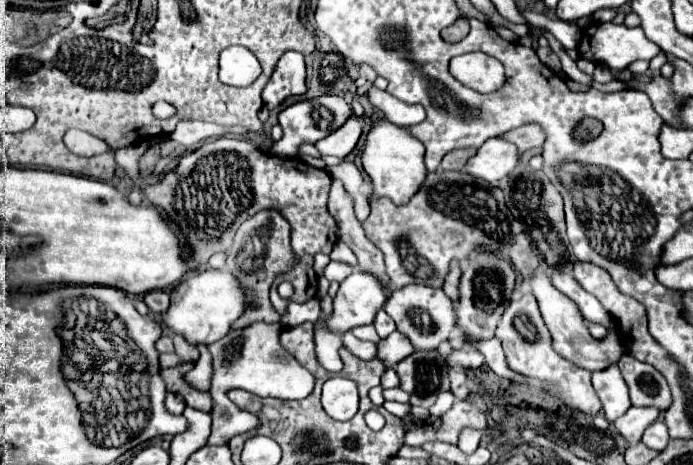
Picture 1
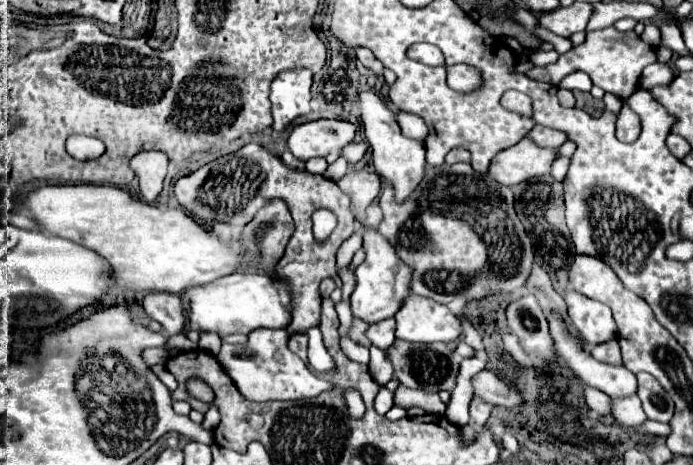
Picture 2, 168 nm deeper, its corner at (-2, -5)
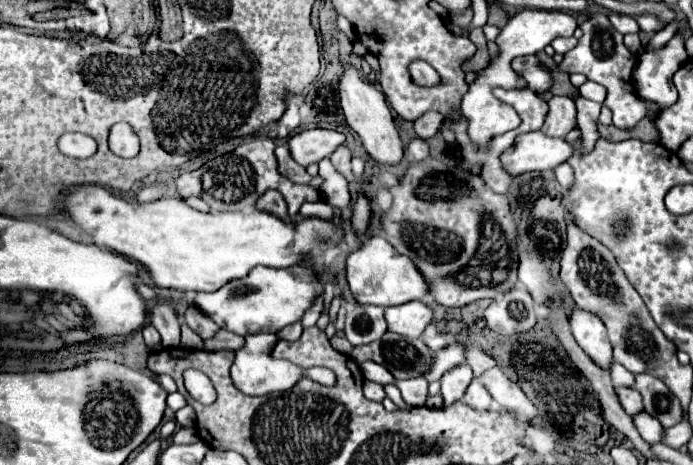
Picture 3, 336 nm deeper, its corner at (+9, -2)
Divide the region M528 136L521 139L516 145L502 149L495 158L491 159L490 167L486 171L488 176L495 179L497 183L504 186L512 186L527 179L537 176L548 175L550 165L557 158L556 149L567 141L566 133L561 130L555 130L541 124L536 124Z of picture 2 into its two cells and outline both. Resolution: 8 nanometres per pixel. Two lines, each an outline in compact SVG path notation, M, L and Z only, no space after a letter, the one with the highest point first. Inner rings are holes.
M536 124L528 133L529 138L541 148L559 148L567 141L566 133L561 130L555 130L541 124Z
M525 136L516 145L495 154L486 174L504 186L548 175L551 163L558 156L556 152L556 148L538 147L529 136Z

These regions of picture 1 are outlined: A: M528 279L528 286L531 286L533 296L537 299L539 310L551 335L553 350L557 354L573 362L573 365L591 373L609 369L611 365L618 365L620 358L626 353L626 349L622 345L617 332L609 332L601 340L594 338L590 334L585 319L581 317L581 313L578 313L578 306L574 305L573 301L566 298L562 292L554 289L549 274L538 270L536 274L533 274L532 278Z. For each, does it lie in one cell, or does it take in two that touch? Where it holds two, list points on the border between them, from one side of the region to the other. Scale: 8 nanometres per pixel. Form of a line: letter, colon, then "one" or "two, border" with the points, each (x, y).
A: one

